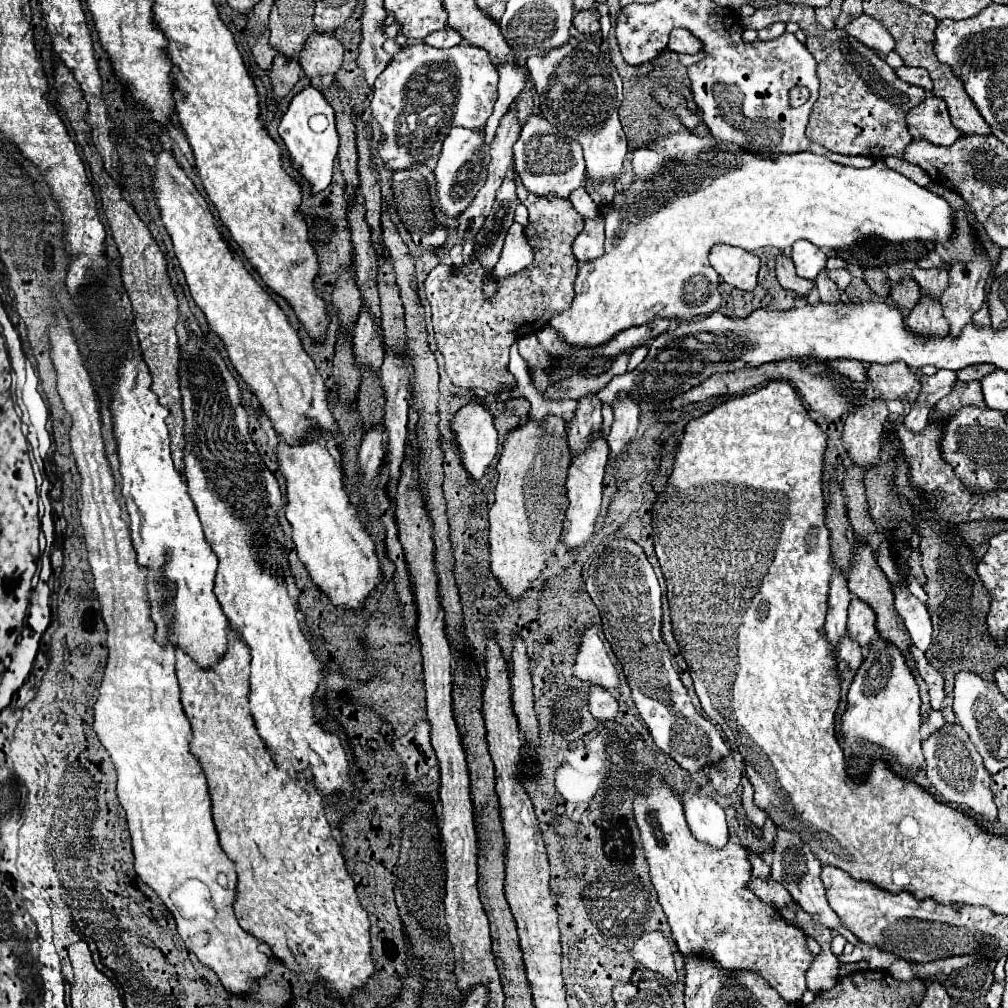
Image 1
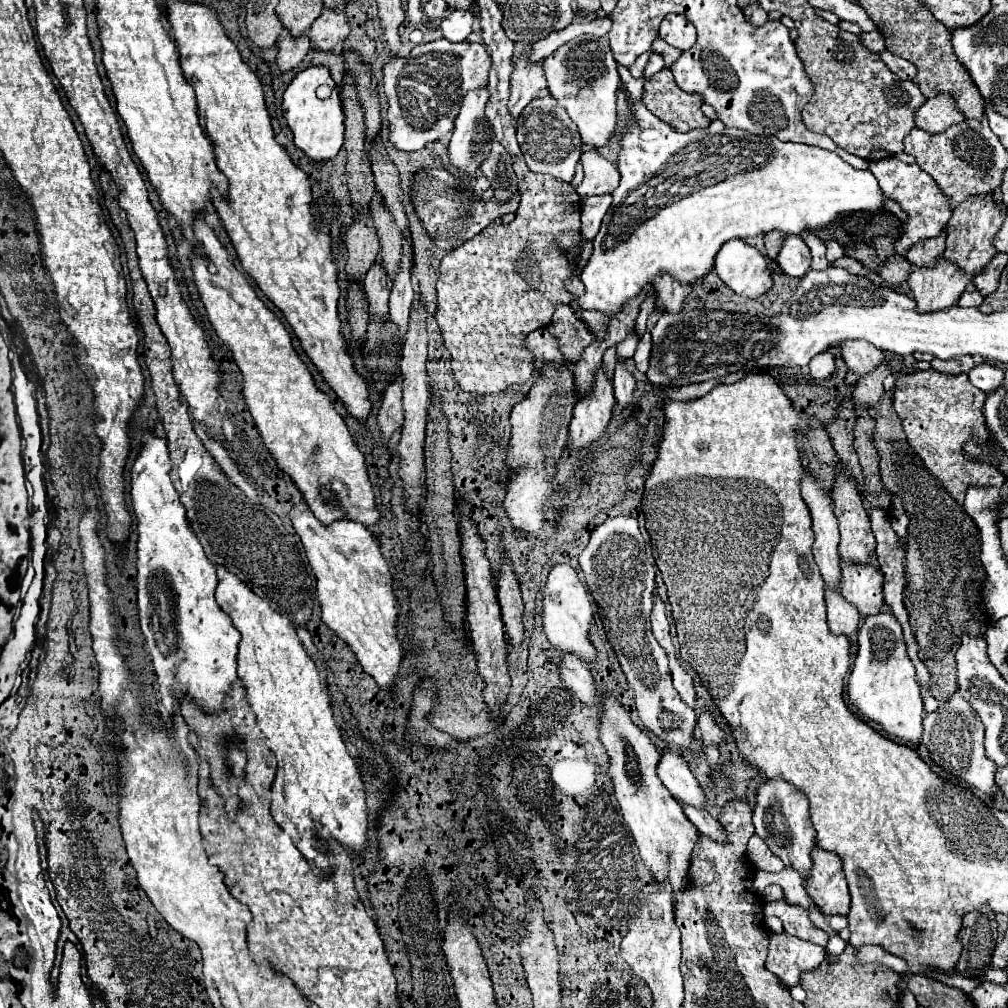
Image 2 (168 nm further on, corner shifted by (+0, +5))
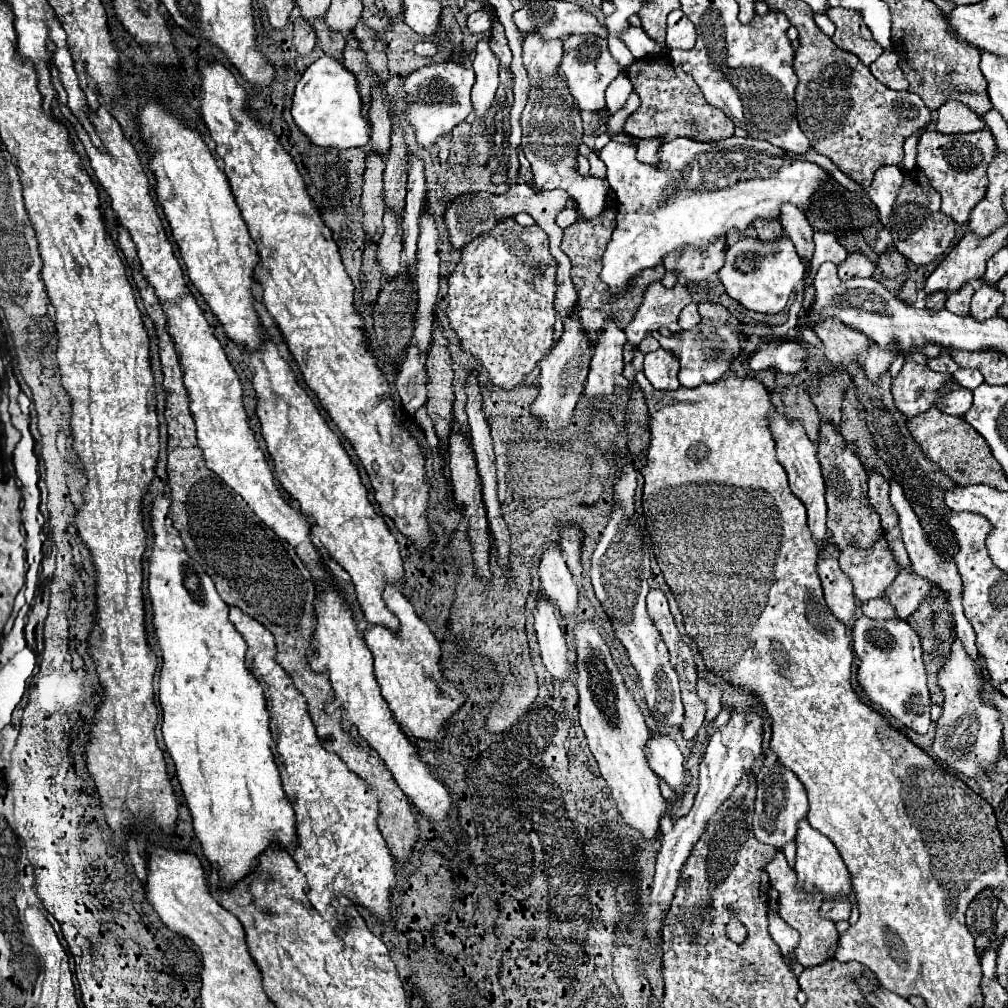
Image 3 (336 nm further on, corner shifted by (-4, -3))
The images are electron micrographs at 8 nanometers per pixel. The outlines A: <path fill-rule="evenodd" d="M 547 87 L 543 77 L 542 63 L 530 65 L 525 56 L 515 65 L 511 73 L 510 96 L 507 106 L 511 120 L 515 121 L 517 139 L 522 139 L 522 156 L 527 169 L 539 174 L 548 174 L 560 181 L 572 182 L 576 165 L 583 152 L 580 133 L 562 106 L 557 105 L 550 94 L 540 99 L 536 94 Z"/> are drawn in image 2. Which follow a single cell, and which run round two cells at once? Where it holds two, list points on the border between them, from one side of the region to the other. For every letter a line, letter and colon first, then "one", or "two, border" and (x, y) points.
A: two, border (535, 98), (521, 111), (517, 122)

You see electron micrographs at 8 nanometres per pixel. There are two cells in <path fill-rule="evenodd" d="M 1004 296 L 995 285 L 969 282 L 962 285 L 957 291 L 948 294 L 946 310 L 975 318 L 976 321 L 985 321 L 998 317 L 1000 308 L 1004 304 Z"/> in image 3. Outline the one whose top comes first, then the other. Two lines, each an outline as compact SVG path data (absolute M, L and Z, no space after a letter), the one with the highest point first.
M969 282L962 285L957 291L948 294L946 300L946 310L961 315L969 316L972 296L974 296L976 283Z
M978 283L972 296L969 316L976 321L985 321L998 317L1000 308L1004 304L1004 296L995 285Z

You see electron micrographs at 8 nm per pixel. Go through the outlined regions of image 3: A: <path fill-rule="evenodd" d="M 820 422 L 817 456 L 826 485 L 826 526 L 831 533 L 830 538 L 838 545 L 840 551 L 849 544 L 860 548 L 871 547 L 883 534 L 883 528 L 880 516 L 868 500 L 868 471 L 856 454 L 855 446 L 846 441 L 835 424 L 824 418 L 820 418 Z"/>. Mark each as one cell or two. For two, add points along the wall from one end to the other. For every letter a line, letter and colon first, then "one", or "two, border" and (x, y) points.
A: one

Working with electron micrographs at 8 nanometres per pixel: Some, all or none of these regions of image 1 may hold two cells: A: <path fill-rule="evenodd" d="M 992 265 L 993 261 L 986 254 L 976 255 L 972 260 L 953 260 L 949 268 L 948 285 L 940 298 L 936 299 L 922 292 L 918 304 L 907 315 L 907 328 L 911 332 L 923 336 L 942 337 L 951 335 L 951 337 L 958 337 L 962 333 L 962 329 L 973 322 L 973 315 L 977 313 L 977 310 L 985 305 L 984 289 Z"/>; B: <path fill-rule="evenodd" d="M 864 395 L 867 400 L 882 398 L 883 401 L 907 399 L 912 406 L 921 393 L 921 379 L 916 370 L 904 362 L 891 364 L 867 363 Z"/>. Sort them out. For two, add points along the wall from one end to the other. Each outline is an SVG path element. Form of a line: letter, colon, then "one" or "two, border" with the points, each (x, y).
A: two, border (939, 299), (943, 315), (949, 324), (949, 334)
B: one

